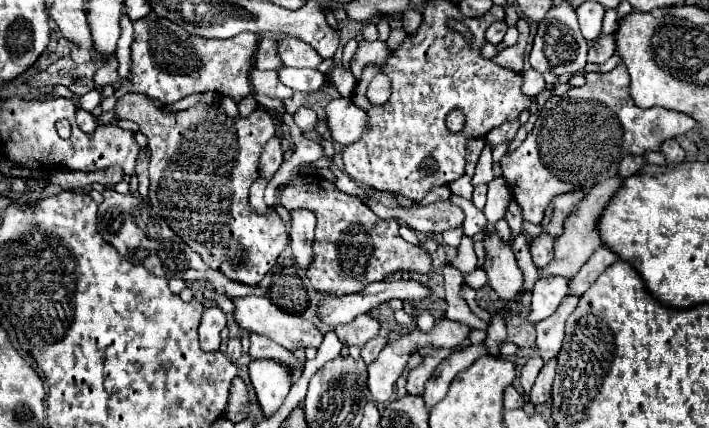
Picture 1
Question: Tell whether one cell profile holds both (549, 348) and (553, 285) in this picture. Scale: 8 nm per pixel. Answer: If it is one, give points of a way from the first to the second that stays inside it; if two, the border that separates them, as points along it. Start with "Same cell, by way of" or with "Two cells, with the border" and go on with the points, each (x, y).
Two cells, with the border (535, 325), (548, 318), (548, 316), (552, 316), (558, 309), (560, 302), (566, 297), (566, 294), (570, 292)

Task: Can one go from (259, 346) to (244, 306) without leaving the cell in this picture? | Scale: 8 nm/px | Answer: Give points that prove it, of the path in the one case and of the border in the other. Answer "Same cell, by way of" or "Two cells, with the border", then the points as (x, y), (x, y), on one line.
Two cells, with the border (248, 333), (255, 332), (265, 336), (294, 353)

